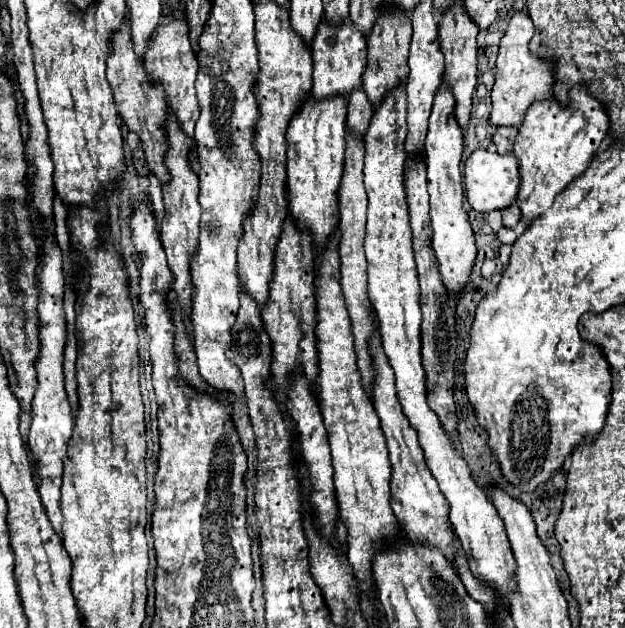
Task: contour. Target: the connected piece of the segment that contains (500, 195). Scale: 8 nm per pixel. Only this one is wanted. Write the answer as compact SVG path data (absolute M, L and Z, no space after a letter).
M475 150L467 164L465 164L465 194L467 202L477 212L491 212L491 210L503 210L509 208L517 200L517 192L521 186L519 176L519 160L509 154L489 152L489 150Z

